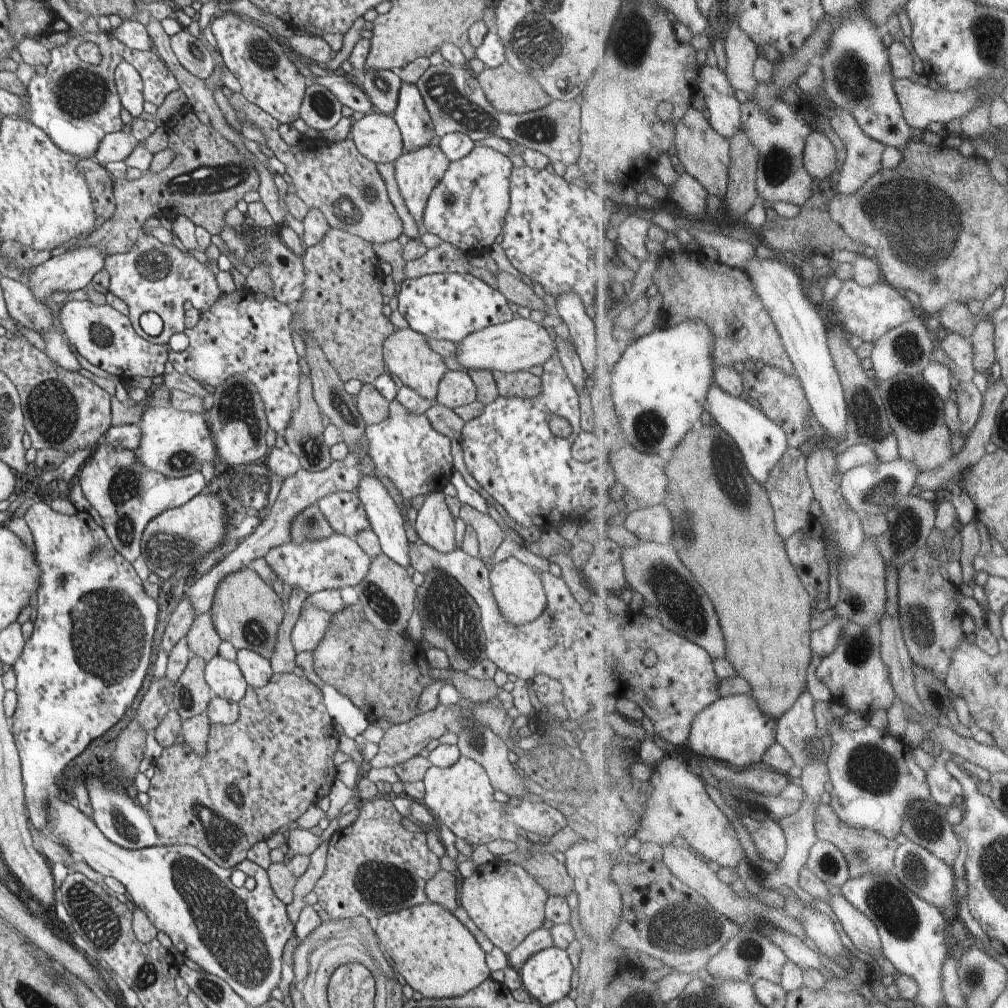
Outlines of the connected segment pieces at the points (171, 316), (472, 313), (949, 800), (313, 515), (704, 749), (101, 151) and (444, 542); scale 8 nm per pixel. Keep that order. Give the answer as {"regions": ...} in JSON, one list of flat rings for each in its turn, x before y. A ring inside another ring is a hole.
{"regions":[[[141,234,130,252,108,255,105,269,110,274,109,292,126,302,134,330,144,340,157,345,170,344,172,335,182,335,186,329,184,311,186,300,193,303,194,309,204,312,222,295,216,283,216,269,213,265,201,264,200,260,196,260,179,244,164,244,152,235],[144,312,155,312,164,321,164,330,156,338,148,336,138,324,138,318]],[[434,273,404,279,398,294,400,314,409,327,426,338,460,344,466,336,512,320,513,312,504,295,470,274]],[[942,749,941,754,929,769,928,782,933,799,942,806,951,806,956,796,964,796,964,786,948,770,948,762,952,760,953,753]],[[316,503,308,506,302,512,298,512,290,526,290,538,294,544,324,540,334,533,335,531,330,526,329,520]],[[735,694,724,697,697,716,688,748,703,756,726,760,730,764,753,767,764,763,770,748,779,742,779,719,770,716,753,694]],[[124,131,106,134,93,158,102,166,106,166,110,162,125,161,139,146,138,141,131,135,130,132,126,133]],[[443,492,426,494,422,508,417,512,413,530,416,531,420,542,438,552,448,554,456,550,456,528,455,519,444,498]]]}

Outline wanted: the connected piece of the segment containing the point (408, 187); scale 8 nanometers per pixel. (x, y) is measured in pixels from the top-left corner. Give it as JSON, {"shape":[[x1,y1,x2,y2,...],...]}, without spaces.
{"shape":[[437,141,403,152,394,162,395,180,410,214,422,223,428,197,450,166]]}

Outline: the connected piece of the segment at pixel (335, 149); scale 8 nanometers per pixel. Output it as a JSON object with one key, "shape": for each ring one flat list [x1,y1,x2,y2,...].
{"shape":[[232,93,229,102,239,114,244,112,254,126,258,126,266,136,267,146,274,156,284,163,285,172,293,180,297,194,306,203,306,208,322,211,332,228,358,235,369,243,397,240,403,233,402,219,396,212,374,162,362,156,350,136,335,143,317,137,302,138,296,145,287,145,278,133,279,122,264,112,259,106,246,100,242,93]]}

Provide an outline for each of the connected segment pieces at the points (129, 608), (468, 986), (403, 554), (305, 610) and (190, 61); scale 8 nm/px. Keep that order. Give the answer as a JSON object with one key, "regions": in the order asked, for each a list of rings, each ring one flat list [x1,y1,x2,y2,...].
{"regions":[[[36,502,26,510,23,518,33,536,42,576,34,630,13,664,17,704,11,730,22,764,29,819,36,830,42,831,48,822,48,796,54,793,58,776,92,740,102,736,124,716,142,688,150,665,158,606,144,591,143,581,132,563,116,552,108,534,96,524,88,510,78,509,77,514,68,516,54,511,44,502]],[[430,900,381,916,376,935,383,955,426,999,458,998,490,978,485,952,475,936,452,911]],[[364,474,359,480,356,493,358,498,360,498,360,502,362,502,362,506,364,506,364,510,371,524,371,529,381,544,381,552,387,554,396,564,400,564,404,568,410,566,408,530,405,528,405,520,402,512,398,508,398,504,396,504,394,498,390,496,390,492,384,488,384,484,376,476]],[[302,606,300,616,298,617,291,632,291,642,296,653,312,652,324,635,330,630,334,613,326,612,316,606]],[[186,28,170,37,170,44,178,62,198,78,208,78,215,68,215,60,208,48,198,37,190,34]]]}

